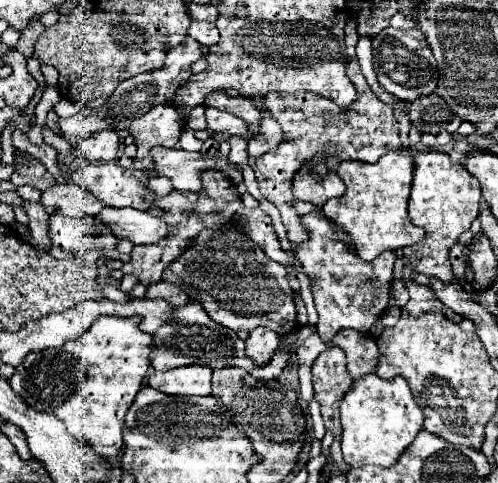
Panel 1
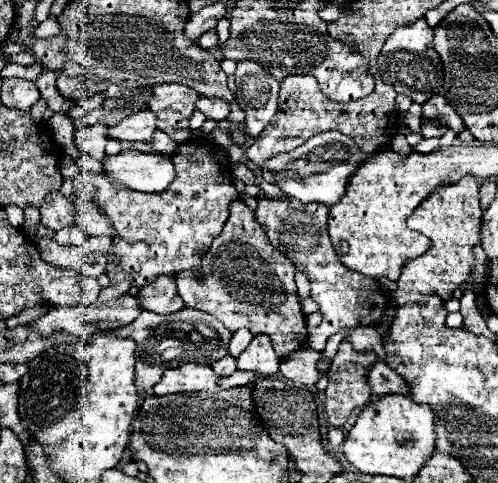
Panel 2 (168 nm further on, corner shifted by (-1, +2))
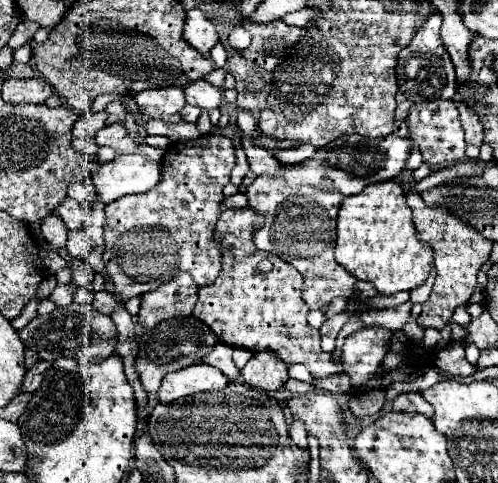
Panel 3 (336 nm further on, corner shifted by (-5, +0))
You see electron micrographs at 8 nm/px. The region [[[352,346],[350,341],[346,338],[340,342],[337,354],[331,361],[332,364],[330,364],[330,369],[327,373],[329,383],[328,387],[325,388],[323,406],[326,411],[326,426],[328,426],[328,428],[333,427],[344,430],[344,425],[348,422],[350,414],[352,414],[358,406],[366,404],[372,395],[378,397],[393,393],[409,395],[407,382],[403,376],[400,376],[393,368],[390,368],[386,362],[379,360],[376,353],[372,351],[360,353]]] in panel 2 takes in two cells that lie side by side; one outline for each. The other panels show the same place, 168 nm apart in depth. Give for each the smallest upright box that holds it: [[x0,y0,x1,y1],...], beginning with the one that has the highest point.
[[323,338,378,430],[366,359,409,397]]

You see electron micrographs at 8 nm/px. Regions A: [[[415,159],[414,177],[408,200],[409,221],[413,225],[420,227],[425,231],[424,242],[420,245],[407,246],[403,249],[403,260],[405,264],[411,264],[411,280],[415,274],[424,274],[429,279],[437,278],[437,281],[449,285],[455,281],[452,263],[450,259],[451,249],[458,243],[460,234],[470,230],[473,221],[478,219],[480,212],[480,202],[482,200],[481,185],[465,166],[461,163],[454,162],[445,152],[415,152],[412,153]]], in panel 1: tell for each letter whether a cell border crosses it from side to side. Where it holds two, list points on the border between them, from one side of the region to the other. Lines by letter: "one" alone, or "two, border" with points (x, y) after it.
A: one

